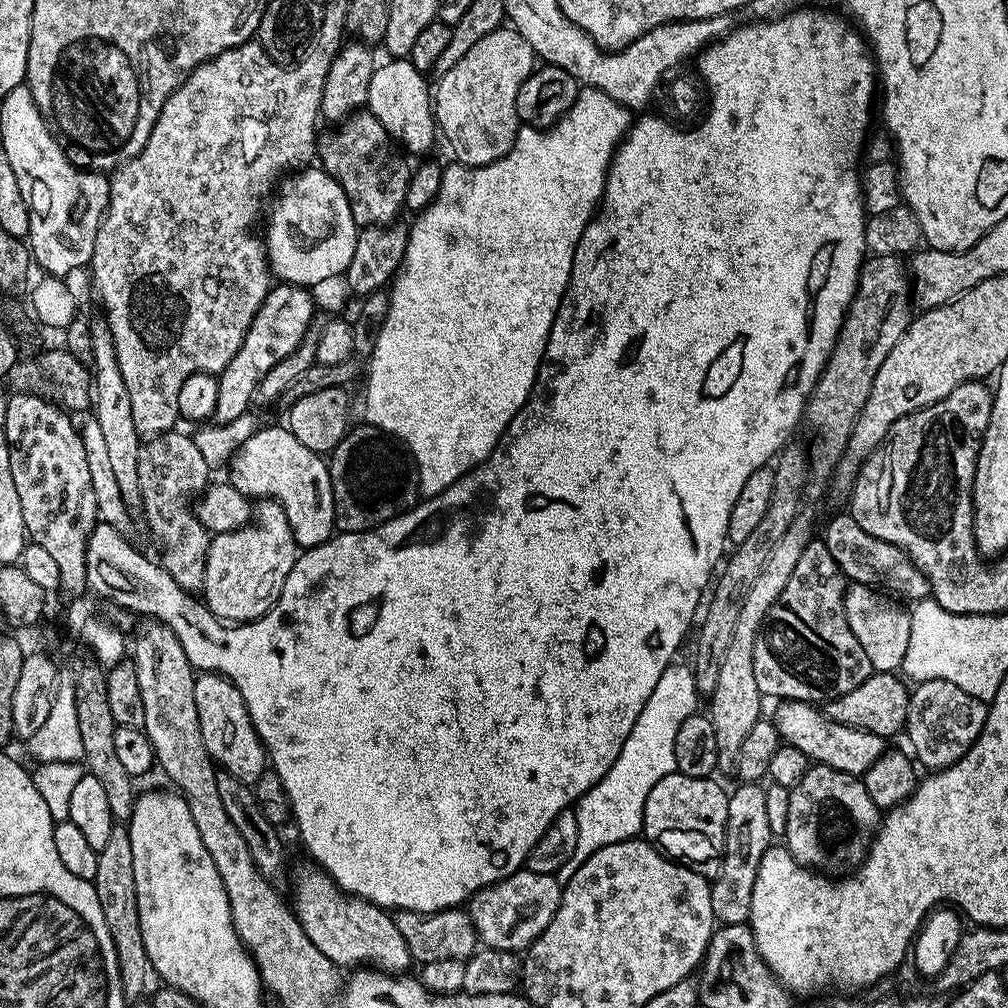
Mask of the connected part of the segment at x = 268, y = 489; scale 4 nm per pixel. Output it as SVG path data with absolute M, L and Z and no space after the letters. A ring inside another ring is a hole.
M261 427L232 455L231 468L230 483L242 495L267 498L284 507L290 530L301 549L307 550L332 539L337 526L328 464L321 453L302 446L287 427Z

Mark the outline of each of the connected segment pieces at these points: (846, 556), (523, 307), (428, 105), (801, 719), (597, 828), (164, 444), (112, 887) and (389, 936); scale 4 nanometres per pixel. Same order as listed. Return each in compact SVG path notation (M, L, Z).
M849 513L836 515L827 524L822 539L847 581L881 588L889 593L894 592L893 595L910 598L909 600L923 599L929 593L927 580L913 567L909 558L892 543L882 542L881 539L866 534Z
M581 87L572 109L553 128L521 127L516 133L514 146L501 160L495 160L481 168L467 168L464 164L449 163L450 166L448 164L443 169L441 186L432 204L421 211L415 217L417 220L410 224L404 262L391 281L392 293L387 293L386 296L386 322L367 361L368 391L364 394L363 419L375 428L380 428L389 437L395 438L410 453L418 469L418 492L421 497L442 494L442 490L449 488L455 480L461 480L467 472L477 468L496 449L497 442L504 437L504 431L510 426L518 410L522 410L522 406L528 401L544 357L556 311L560 309L564 291L568 289L576 244L598 211L608 168L612 165L612 156L633 123L633 113L625 104L619 104L597 88Z
M394 58L377 65L370 78L366 108L380 122L393 139L400 141L412 152L428 151L437 137L430 88L425 75L406 58Z
M782 700L775 706L774 723L779 739L790 746L798 746L798 750L802 750L802 754L806 754L809 761L819 762L860 778L886 750L885 737L834 722L815 704L807 704L804 700Z
M668 664L658 680L653 694L644 703L641 714L635 720L630 734L619 751L618 758L610 770L577 800L574 811L578 818L578 839L570 858L554 874L563 884L574 876L574 871L592 853L604 845L635 839L644 825L646 797L656 782L676 771L674 741L678 729L686 718L697 713L700 693L696 686L696 675L687 664Z
M180 431L159 432L141 443L138 450L138 486L141 487L142 514L148 519L149 530L160 539L160 548L164 551L162 567L180 588L196 594L204 587L210 533L189 509L188 512L184 509L184 503L191 496L199 497L208 488L210 470L195 439Z
M113 823L110 839L107 840L106 846L102 846L102 850L96 853L96 857L98 858L98 874L94 883L98 894L98 903L102 905L102 915L106 917L106 930L110 930L110 938L117 954L122 994L125 1001L132 1002L144 992L144 971L147 973L150 965L146 948L142 946L142 928L138 922L138 902L134 890L134 850L130 850L130 834L123 823Z
M307 863L296 868L290 904L306 936L326 958L339 968L364 965L389 974L402 974L408 967L413 967L414 961L402 933L385 909L363 900L361 896L348 895L319 864Z

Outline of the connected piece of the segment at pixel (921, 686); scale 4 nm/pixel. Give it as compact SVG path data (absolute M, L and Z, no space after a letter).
M945 680L919 681L911 689L904 723L904 732L912 743L911 755L921 765L924 763L928 770L950 767L966 754L966 750L970 750L987 716L985 701L966 694L962 686L954 686L954 682Z

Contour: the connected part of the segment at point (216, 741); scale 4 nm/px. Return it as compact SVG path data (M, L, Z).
M199 673L195 682L196 708L208 755L223 770L244 784L255 785L267 769L267 749L252 727L241 692L219 673Z

